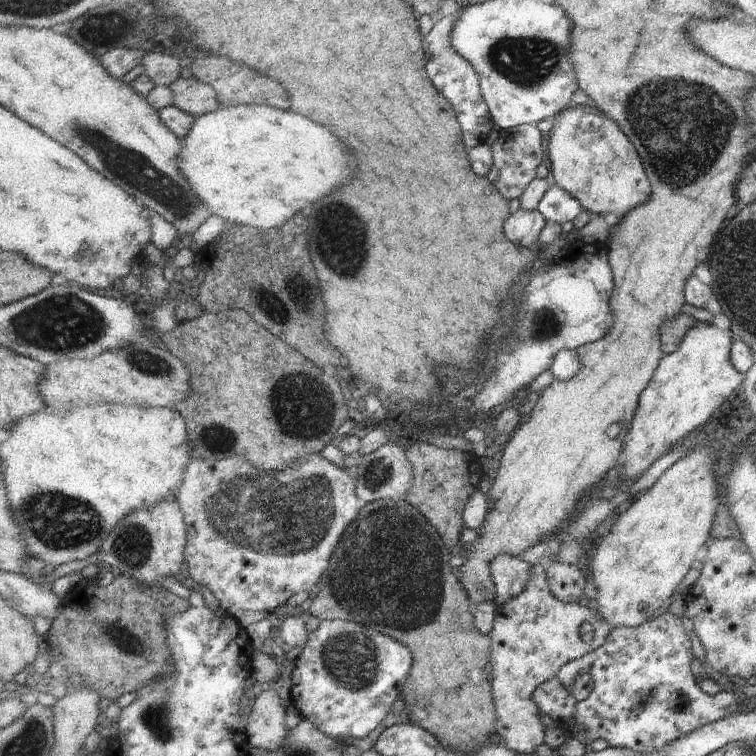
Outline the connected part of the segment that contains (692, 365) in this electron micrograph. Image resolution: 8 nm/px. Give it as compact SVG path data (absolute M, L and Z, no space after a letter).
M695 324L685 333L677 350L668 355L662 355L659 359L648 386L640 392L636 410L627 430L623 451L625 460L621 468L623 473L619 477L622 488L625 489L631 482L635 482L652 462L669 452L675 444L679 444L686 435L695 431L701 424L705 424L709 416L744 381L744 374L737 372L729 362L728 352L732 338L730 330L721 331L712 324Z

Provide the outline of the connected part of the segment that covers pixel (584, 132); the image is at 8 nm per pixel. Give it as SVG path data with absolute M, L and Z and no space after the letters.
M594 104L569 106L563 109L549 130L548 158L556 184L581 201L594 215L627 214L643 200L648 200L650 186L633 150L617 124Z

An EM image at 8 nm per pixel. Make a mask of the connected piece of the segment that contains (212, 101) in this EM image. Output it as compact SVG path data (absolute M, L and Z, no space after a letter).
M197 78L179 79L170 87L174 92L174 105L197 117L218 111L223 106L217 91Z

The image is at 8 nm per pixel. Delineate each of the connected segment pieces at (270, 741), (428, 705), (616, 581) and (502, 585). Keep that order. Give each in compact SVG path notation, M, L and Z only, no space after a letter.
M264 688L255 698L244 730L252 747L277 750L284 747L290 730L285 726L285 713L290 710L281 704L275 690Z
M404 498L398 501L383 499L362 505L360 515L341 537L336 550L329 572L321 580L325 586L321 594L333 594L333 598L319 596L319 588L315 588L315 600L312 600L307 614L316 616L320 621L345 619L367 624L407 644L413 652L414 663L401 696L409 711L409 722L419 723L411 715L411 709L413 706L421 707L427 711L428 719L419 724L437 735L445 747L471 755L490 745L491 736L497 733L498 718L492 683L483 670L490 661L492 638L476 627L473 604L462 582L455 576L456 569L449 564L451 552L440 532Z
M707 444L699 446L697 450L693 450L692 446L692 448L685 455L666 468L651 487L638 494L635 498L632 498L623 508L621 508L620 514L615 519L615 522L603 535L603 537L598 540L598 547L595 550L595 554L593 554L592 558L588 559L588 570L590 572L589 580L592 578L592 582L597 588L595 597L598 604L597 612L610 624L611 628L633 628L639 626L647 619L653 618L653 616L656 616L656 614L664 610L666 604L669 602L669 598L671 598L671 596L674 594L673 592L675 588L679 586L679 582L681 582L681 580L683 580L683 576L687 574L689 566L693 564L695 559L700 558L701 551L711 539L710 530L712 527L712 522L716 516L716 506L719 504L719 502L723 502L720 480L718 480L716 483L715 477L713 476L713 471L711 470L713 462L717 460L717 452L719 452L717 448L711 448L711 446L707 446Z
M501 555L493 560L490 568L496 587L494 602L498 607L526 591L532 579L533 567L525 560L511 555Z

